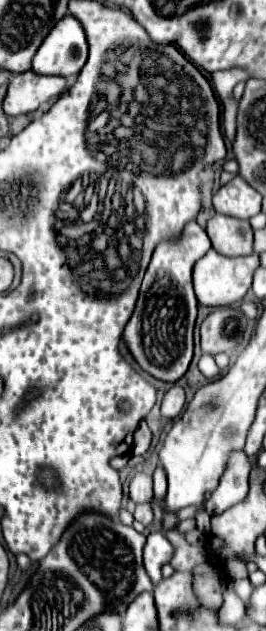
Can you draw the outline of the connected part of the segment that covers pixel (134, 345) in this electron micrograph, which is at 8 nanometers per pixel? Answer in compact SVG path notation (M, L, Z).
M190 221L186 225L186 229L182 231L182 237L178 241L160 243L154 249L152 261L148 265L148 271L146 271L142 287L140 287L140 295L138 295L134 313L132 313L132 317L130 317L130 321L124 329L124 339L126 339L126 345L128 345L130 353L134 355L136 363L156 379L178 381L186 373L186 369L192 361L192 349L194 349L192 331L194 331L196 307L198 307L198 301L196 301L196 295L194 295L194 289L192 289L192 267L200 257L204 257L208 253L210 247L212 245L210 245L210 239L208 239L205 229L202 229L196 221Z

